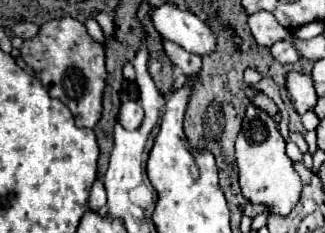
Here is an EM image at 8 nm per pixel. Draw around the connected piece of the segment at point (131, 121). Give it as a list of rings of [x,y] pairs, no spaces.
[[[128,100],[120,106],[120,112],[118,112],[118,122],[126,128],[126,130],[136,130],[140,124],[142,124],[142,118],[144,118],[144,110],[140,108],[138,102],[134,100]]]

